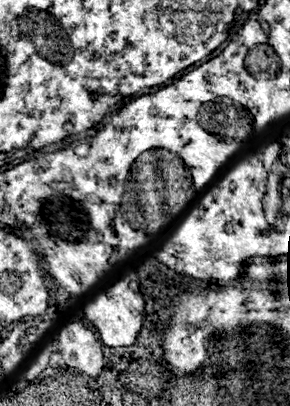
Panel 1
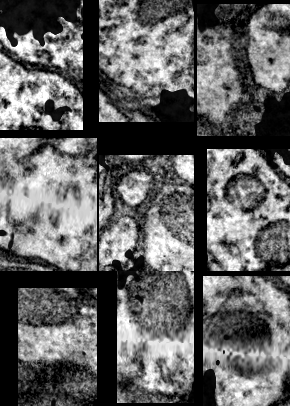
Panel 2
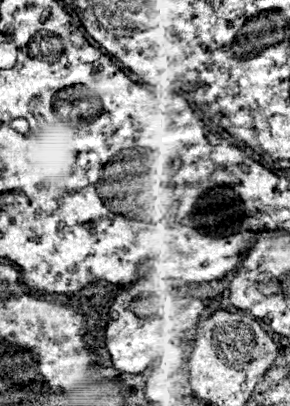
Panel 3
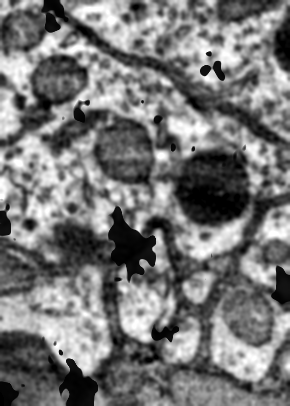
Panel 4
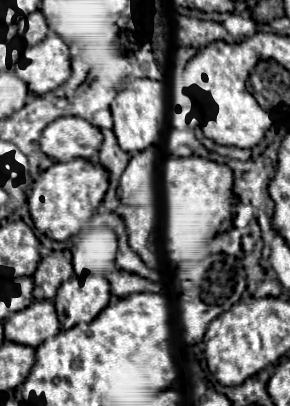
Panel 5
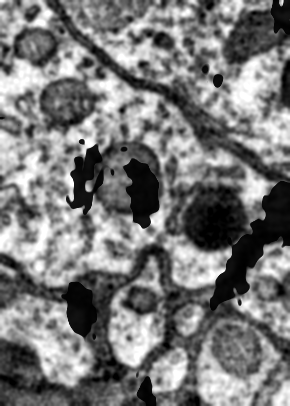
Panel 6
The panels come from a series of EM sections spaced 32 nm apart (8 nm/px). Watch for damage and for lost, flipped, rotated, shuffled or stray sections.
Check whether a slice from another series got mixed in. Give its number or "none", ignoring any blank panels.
5

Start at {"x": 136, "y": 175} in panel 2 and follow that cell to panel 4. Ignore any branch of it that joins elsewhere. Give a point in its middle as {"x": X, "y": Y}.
{"x": 197, "y": 288}

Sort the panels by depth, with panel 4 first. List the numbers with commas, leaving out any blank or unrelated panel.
4, 2, 6, 3, 1

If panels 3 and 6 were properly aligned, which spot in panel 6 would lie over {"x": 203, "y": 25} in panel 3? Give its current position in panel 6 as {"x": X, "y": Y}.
{"x": 192, "y": 32}

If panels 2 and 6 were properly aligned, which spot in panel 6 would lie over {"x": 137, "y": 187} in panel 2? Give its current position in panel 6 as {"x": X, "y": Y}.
{"x": 194, "y": 318}

